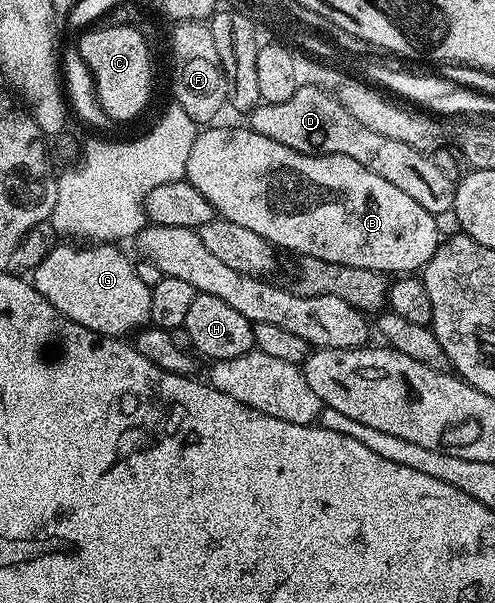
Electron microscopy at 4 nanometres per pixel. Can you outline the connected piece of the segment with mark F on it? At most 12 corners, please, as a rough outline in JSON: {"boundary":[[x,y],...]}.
{"boundary":[[203,20],[173,27],[173,96],[199,126],[226,107]]}

